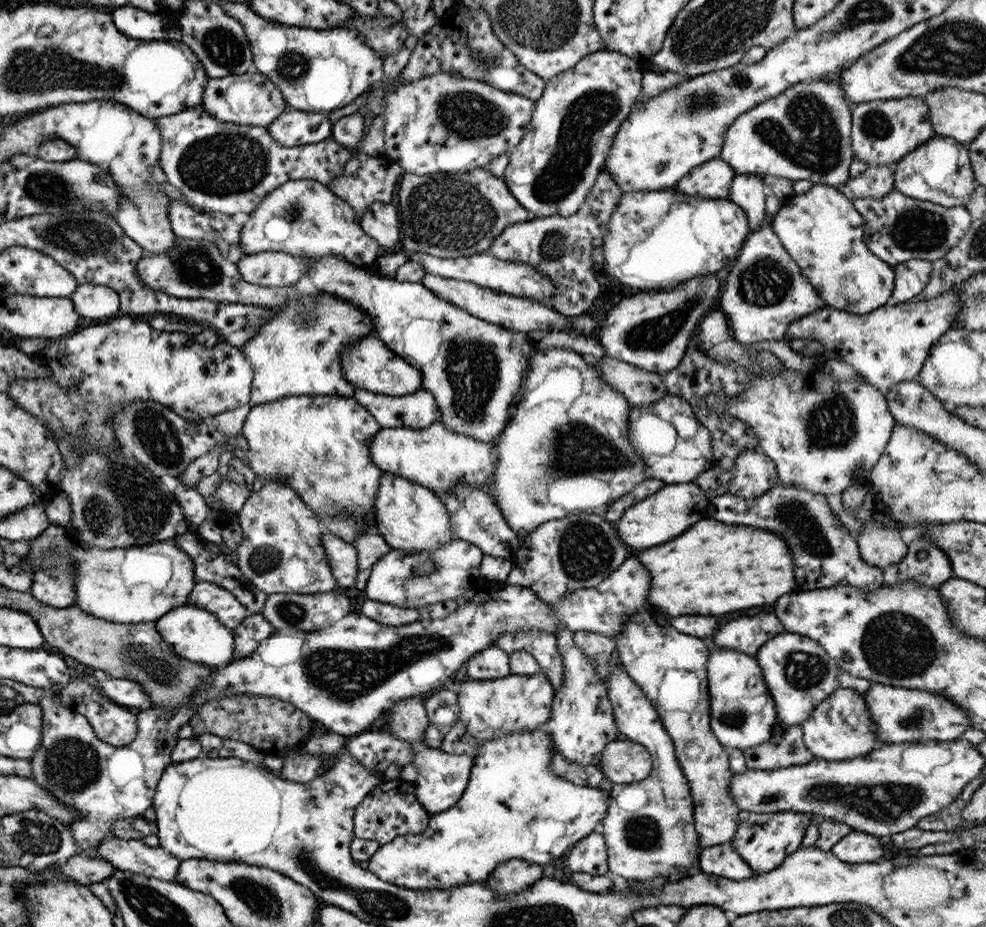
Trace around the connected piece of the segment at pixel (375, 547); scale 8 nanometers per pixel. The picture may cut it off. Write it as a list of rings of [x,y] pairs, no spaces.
[[[359,534],[351,539],[350,543],[356,550],[357,560],[357,575],[355,575],[353,587],[362,590],[369,578],[373,563],[385,555],[390,548],[379,534]]]

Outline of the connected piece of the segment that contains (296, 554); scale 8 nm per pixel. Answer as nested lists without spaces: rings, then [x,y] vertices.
[[[267,479],[258,492],[252,493],[235,513],[237,523],[243,531],[241,544],[237,546],[237,567],[241,574],[249,579],[258,591],[267,594],[313,594],[339,589],[331,574],[325,550],[321,546],[320,526],[313,511],[301,501],[301,498],[283,481]]]

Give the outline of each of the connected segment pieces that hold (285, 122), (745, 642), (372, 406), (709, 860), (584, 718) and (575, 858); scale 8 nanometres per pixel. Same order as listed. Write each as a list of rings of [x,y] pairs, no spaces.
[[[287,110],[265,129],[277,143],[289,148],[327,138],[331,134],[331,122],[324,113]]]
[[[773,612],[733,618],[719,626],[717,632],[707,640],[707,654],[715,647],[725,647],[755,655],[761,644],[784,631]]]
[[[354,387],[352,398],[367,409],[380,428],[421,429],[439,421],[439,406],[424,389],[406,396],[385,396]]]
[[[730,842],[705,848],[699,852],[700,873],[722,877],[731,881],[754,878],[756,872],[746,864],[733,850]]]
[[[560,625],[560,630],[553,636],[557,641],[557,651],[563,657],[563,684],[554,690],[551,712],[542,728],[551,736],[557,753],[565,761],[579,766],[597,765],[603,747],[620,737],[607,694],[607,680],[599,678],[593,664],[579,648],[575,648],[570,631]]]
[[[598,830],[579,840],[565,856],[564,865],[571,873],[585,872],[590,876],[604,876],[609,872],[604,838]]]

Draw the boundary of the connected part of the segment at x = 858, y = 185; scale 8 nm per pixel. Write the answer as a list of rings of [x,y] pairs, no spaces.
[[[854,160],[849,166],[849,180],[836,188],[849,200],[857,197],[881,199],[893,189],[893,172],[893,164],[871,165]]]

